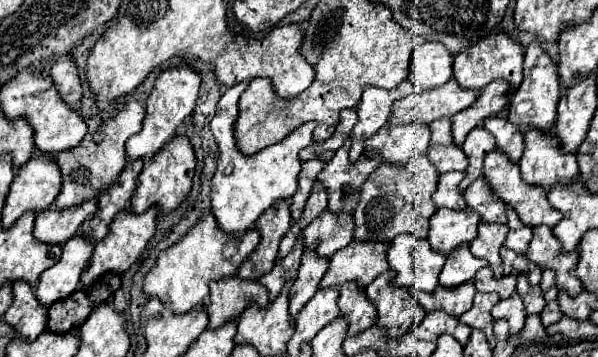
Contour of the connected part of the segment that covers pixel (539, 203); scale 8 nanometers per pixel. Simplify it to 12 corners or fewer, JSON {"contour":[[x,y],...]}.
{"contour":[[500,150],[484,160],[492,190],[528,226],[556,226],[546,190],[520,178]]}

